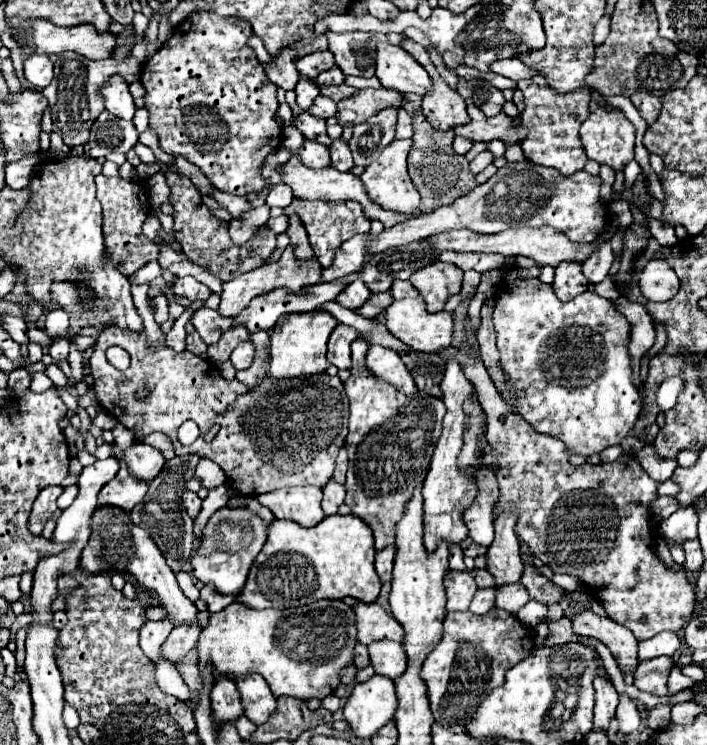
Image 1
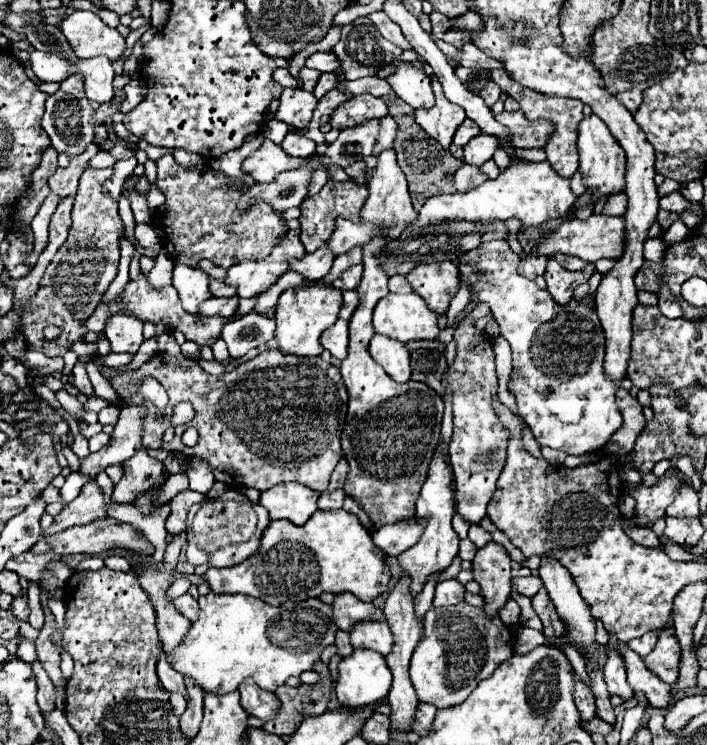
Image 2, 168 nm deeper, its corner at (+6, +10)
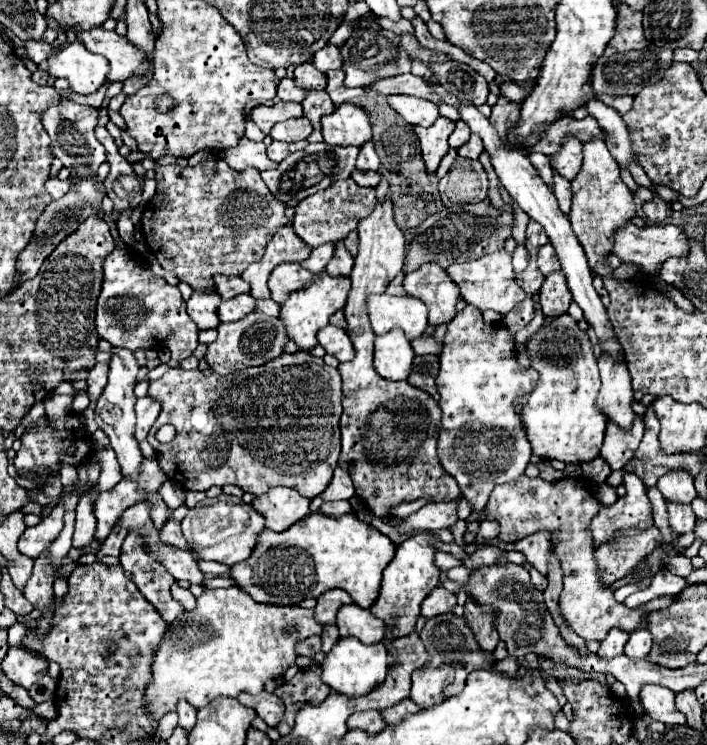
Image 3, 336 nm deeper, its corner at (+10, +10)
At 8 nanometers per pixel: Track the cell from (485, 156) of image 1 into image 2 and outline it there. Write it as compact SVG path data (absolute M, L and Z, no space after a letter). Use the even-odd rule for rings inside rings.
M478 135L468 145L464 145L464 163L482 165L488 159L492 159L496 149L498 149L498 141L494 137Z

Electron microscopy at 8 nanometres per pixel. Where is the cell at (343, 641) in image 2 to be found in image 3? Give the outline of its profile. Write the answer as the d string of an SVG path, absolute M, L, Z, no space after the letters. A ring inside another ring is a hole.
M326 625L326 627L324 627L324 633L322 633L322 651L328 653L328 651L336 645L338 637L340 637L340 635L338 635L336 625Z

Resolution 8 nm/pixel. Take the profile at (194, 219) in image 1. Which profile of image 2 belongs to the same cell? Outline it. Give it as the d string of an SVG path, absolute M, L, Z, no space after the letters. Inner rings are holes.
M170 153L160 157L156 161L156 167L158 167L156 185L164 193L166 201L164 201L162 207L158 207L152 213L150 225L154 227L162 247L166 249L166 253L176 263L198 267L202 259L210 259L214 265L220 265L220 267L228 269L230 265L236 265L240 261L258 261L258 259L268 257L272 247L282 241L282 237L284 237L284 217L282 217L280 211L272 209L264 201L258 201L254 207L248 207L248 209L238 207L238 201L244 195L244 187L242 187L240 181L230 181L228 177L224 177L224 173L214 171L212 167L206 167L206 165L202 165L202 167L182 167L182 165L176 163L176 159Z

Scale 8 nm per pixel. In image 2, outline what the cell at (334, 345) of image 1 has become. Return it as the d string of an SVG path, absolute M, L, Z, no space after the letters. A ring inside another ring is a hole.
M338 319L332 327L328 327L320 335L320 343L324 349L328 349L334 357L346 359L348 355L348 321Z

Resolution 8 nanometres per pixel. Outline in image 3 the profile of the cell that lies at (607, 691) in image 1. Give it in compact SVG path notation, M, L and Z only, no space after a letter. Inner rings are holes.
M546 531L542 533L534 533L528 535L524 539L520 539L514 545L504 545L506 549L516 549L522 551L524 557L528 559L528 563L538 569L542 575L548 575L548 557L550 557L550 537Z

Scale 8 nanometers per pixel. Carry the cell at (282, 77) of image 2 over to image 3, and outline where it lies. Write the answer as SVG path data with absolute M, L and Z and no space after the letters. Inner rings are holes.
M288 77L280 79L280 83L278 83L278 97L282 101L296 101L296 103L300 103L304 99L304 95L306 95L306 91L302 87L298 87L294 83L294 79L288 79Z

